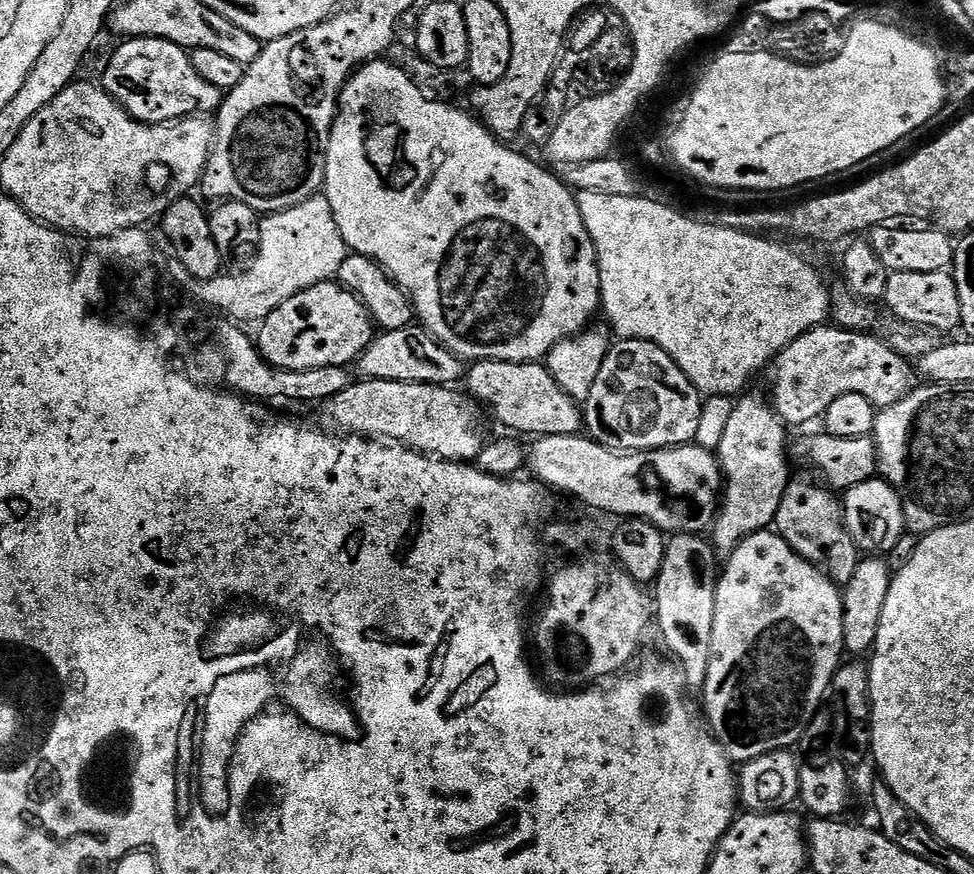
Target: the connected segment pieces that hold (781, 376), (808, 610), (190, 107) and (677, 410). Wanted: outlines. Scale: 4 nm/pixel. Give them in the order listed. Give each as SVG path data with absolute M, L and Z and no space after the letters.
M828 327L811 328L790 342L766 369L768 388L772 391L770 403L785 425L819 421L830 402L842 398L842 394L862 394L879 410L894 406L894 402L906 398L917 387L918 376L910 360L884 344L878 335Z
M775 531L755 532L744 539L734 551L727 553L728 565L723 565L716 581L716 597L714 598L714 635L710 637L710 666L706 674L706 682L702 689L704 695L704 712L707 727L713 736L724 747L729 760L743 766L750 760L756 760L771 752L782 752L799 745L802 734L810 726L816 713L821 711L823 702L829 695L832 679L836 669L845 655L842 638L842 614L844 613L844 597L841 589L827 574L815 568L808 560L802 559Z
M128 38L121 44L124 45L113 54L104 72L102 87L135 120L161 124L167 120L180 120L183 116L212 114L224 103L225 93L218 86L210 86L210 82L194 70L191 55L174 42Z
M617 339L606 354L606 362L602 362L602 370L598 370L598 378L594 378L594 386L590 386L590 394L582 402L584 428L587 435L597 440L602 446L613 448L616 452L653 452L656 448L678 448L681 444L691 444L698 434L698 422L702 410L700 392L690 382L690 378L686 378L686 374L682 374L682 370L674 362L674 358L670 358L670 354L666 354L666 350L662 350L662 346L654 346L654 342L645 340Z

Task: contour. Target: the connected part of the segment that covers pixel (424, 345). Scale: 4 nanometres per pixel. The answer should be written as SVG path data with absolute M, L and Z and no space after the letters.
M409 326L398 330L384 330L373 339L358 361L360 376L369 380L393 380L394 382L414 382L415 384L455 385L455 380L463 381L466 364L459 356L445 348L427 328Z

